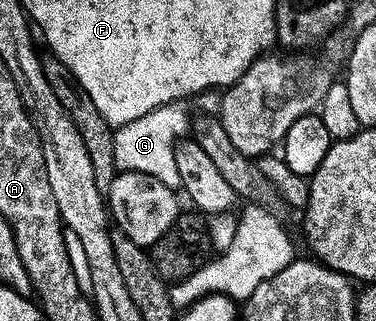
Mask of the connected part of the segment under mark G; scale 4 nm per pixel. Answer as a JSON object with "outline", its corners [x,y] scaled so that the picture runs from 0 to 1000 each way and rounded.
{"outline":[[[481,318],[449,321],[444,333],[415,340],[346,389],[311,399],[303,436],[316,536],[383,539],[412,551],[415,564],[436,564],[436,576],[481,586],[479,536],[468,520],[468,464],[476,436],[492,436],[511,408],[511,358],[484,333],[492,330]]]}

